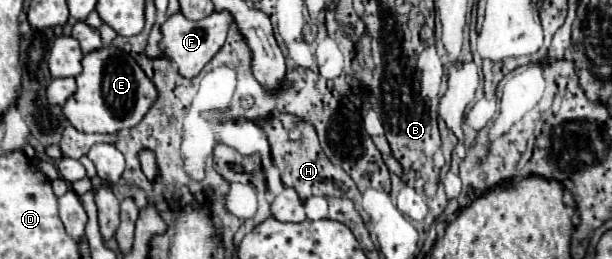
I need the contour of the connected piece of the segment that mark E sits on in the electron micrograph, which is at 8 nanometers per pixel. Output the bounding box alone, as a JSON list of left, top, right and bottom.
[62,46,158,134]

